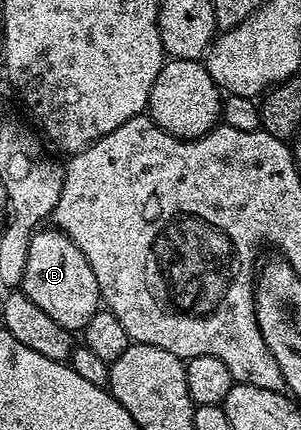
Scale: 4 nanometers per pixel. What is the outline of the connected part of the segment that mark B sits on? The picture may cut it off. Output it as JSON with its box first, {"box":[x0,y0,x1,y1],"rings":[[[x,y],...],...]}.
{"box":[21,229,101,333],"rings":[[[58,229],[43,230],[36,230],[29,241],[21,290],[29,297],[29,301],[33,301],[33,305],[38,305],[48,317],[53,317],[57,325],[72,333],[82,332],[83,327],[89,325],[89,317],[101,310],[97,277],[93,277],[93,269],[89,261],[85,261],[85,253],[73,245],[65,232]]]}

